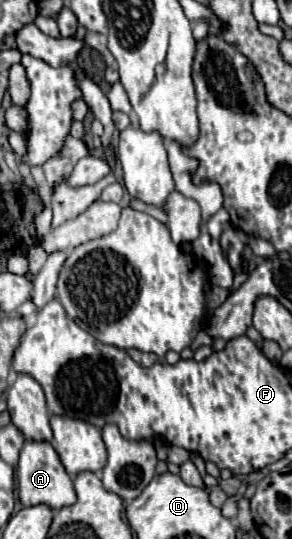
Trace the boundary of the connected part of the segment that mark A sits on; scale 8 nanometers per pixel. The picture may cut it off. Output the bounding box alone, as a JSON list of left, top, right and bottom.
[18,440,76,510]

